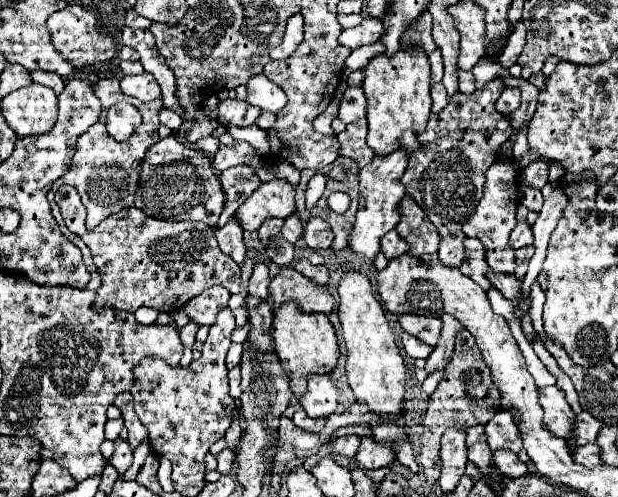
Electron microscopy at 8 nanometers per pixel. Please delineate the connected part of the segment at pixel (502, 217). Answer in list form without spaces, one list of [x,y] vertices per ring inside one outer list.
[[[531,150],[519,160],[507,158],[507,156],[497,158],[489,166],[489,170],[485,172],[487,180],[485,180],[485,186],[483,186],[483,198],[479,200],[473,216],[463,224],[463,234],[467,238],[481,240],[481,244],[485,246],[487,264],[491,268],[495,268],[497,272],[513,274],[513,270],[515,270],[515,252],[509,248],[509,234],[513,232],[513,228],[517,224],[515,210],[517,210],[517,204],[519,204],[519,196],[517,196],[517,192],[519,192],[519,172],[525,168],[525,164],[531,164],[533,160],[545,160],[549,164],[553,162],[553,160],[547,160],[547,156],[539,156],[539,152],[531,152]]]

